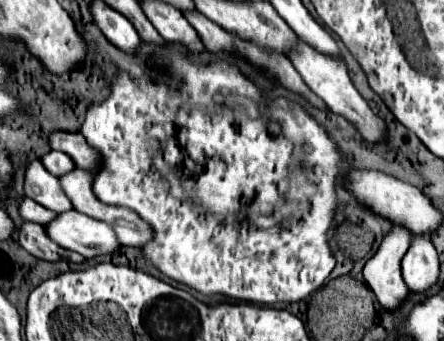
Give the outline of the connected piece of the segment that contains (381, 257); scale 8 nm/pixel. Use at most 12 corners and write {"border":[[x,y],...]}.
{"border":[[393,223],[363,267],[365,283],[391,311],[409,293],[401,259],[413,233]]}

